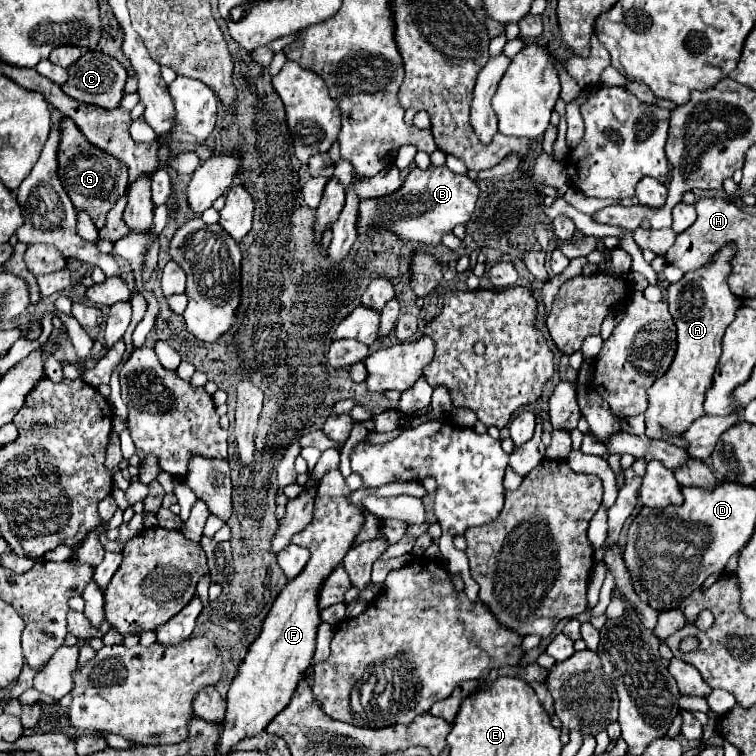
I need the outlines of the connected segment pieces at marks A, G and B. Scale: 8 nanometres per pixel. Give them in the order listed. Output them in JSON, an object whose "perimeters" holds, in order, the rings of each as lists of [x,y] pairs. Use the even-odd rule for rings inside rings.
{"perimeters":[[[[733,242],[725,244],[715,252],[709,264],[701,266],[699,270],[687,272],[679,282],[669,284],[669,288],[665,290],[665,302],[677,326],[677,352],[669,370],[647,390],[649,408],[645,410],[645,434],[649,438],[663,438],[671,444],[685,446],[685,442],[679,440],[679,434],[687,430],[693,420],[703,416],[701,402],[705,390],[709,388],[709,382],[713,380],[713,370],[721,356],[721,338],[725,326],[733,322],[733,314],[741,306],[741,300],[727,286],[731,260],[735,258],[735,254],[737,248],[733,246]],[[661,428],[665,428],[667,434],[663,434]]],[[[63,118],[59,124],[59,150],[57,150],[57,162],[59,162],[59,180],[71,198],[75,210],[83,210],[89,214],[93,224],[101,228],[105,224],[105,214],[111,210],[111,206],[117,202],[117,198],[127,190],[127,170],[117,162],[115,158],[109,158],[103,150],[97,150],[91,146],[91,142],[77,130],[77,126]]],[[[431,164],[427,170],[413,168],[395,194],[361,200],[357,208],[357,234],[365,236],[373,228],[387,228],[401,242],[417,242],[419,246],[439,246],[445,234],[453,232],[455,226],[465,224],[471,218],[477,196],[477,182],[469,180],[465,174],[451,172],[447,166]]]]}

